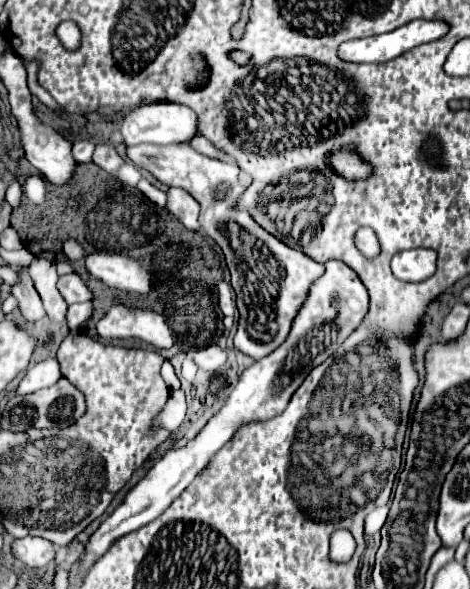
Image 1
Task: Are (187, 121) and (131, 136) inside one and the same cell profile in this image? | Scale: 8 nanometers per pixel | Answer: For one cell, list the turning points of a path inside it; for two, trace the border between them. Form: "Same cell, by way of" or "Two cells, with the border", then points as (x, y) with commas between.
Same cell, by way of (166, 126)

